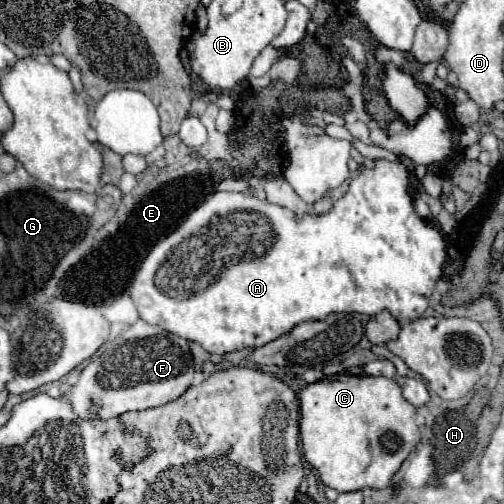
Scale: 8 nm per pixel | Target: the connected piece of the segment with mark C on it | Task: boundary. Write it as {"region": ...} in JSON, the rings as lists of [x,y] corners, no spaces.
{"region":[[[339,373],[307,385],[299,401],[303,455],[317,469],[319,479],[339,493],[365,487],[385,489],[419,443],[415,407],[403,399],[395,379]]]}

